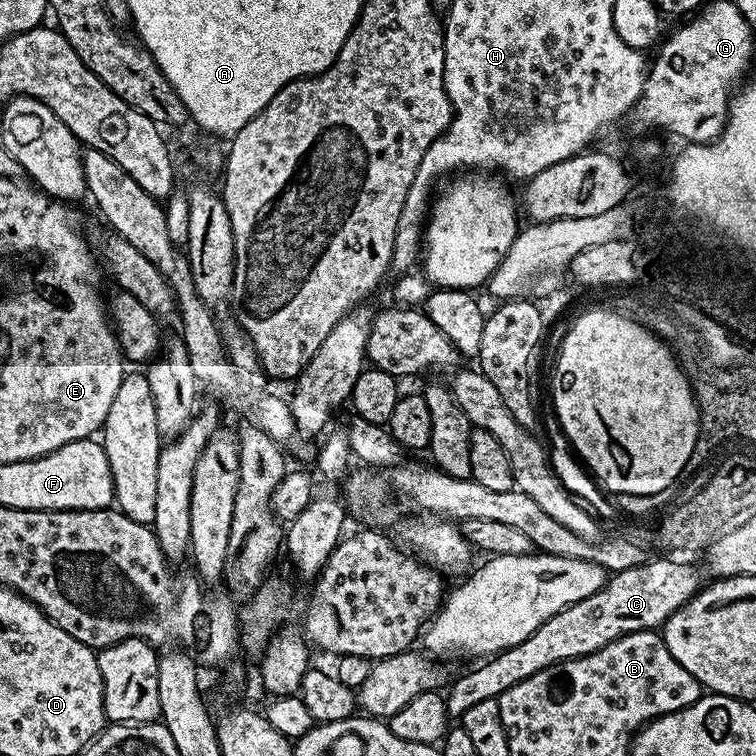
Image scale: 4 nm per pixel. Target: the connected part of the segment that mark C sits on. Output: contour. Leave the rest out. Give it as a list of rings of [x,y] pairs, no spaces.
[[[658,558],[649,559],[630,570],[613,573],[594,594],[552,615],[526,642],[495,653],[479,663],[482,665],[468,671],[456,682],[454,680],[448,693],[449,715],[461,717],[475,703],[497,699],[510,686],[558,661],[596,653],[602,646],[609,645],[627,633],[663,627],[670,614],[698,593],[702,581],[692,565],[678,562],[676,558]]]

